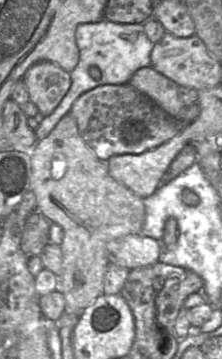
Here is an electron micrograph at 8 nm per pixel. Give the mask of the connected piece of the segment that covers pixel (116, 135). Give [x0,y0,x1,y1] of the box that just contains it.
[69,83,183,162]

